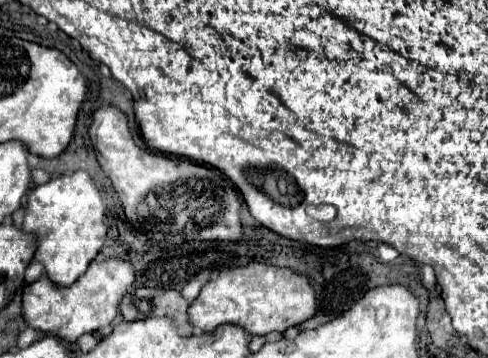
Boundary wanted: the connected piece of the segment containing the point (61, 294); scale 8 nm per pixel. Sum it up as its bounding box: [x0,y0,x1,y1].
[23,259,135,341]

